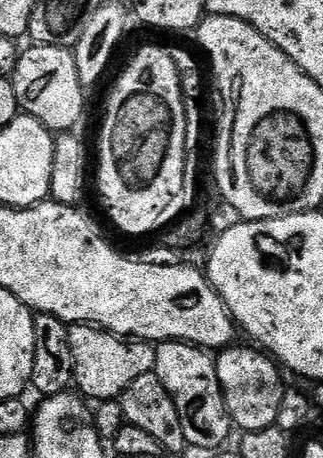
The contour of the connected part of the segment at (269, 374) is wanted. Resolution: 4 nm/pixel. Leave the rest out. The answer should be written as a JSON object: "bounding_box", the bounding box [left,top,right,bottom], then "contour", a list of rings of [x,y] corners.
{"bounding_box":[215,344,286,431],"contour":[[[234,344],[219,351],[215,357],[225,404],[233,425],[237,429],[239,427],[239,431],[262,431],[277,423],[286,386],[282,383],[277,363],[269,355],[252,346],[246,348],[238,345]]]}

